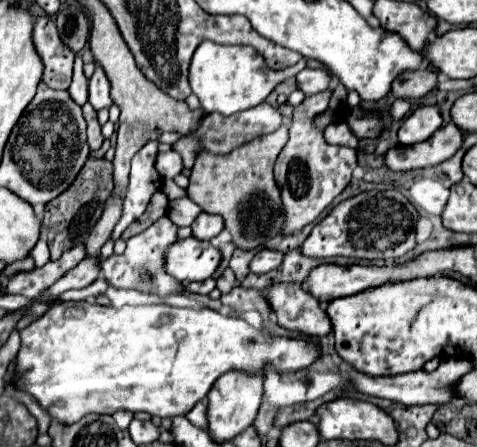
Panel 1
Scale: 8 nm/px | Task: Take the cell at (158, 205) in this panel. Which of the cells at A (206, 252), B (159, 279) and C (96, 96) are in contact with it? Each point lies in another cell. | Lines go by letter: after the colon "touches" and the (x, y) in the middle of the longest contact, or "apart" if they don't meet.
A: apart
B: touches (146, 227)
C: apart

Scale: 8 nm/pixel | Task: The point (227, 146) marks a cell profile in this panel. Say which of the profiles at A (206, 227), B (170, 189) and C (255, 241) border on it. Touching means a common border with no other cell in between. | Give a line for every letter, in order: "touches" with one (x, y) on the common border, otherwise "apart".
A: apart
B: apart
C: touches (233, 149)

